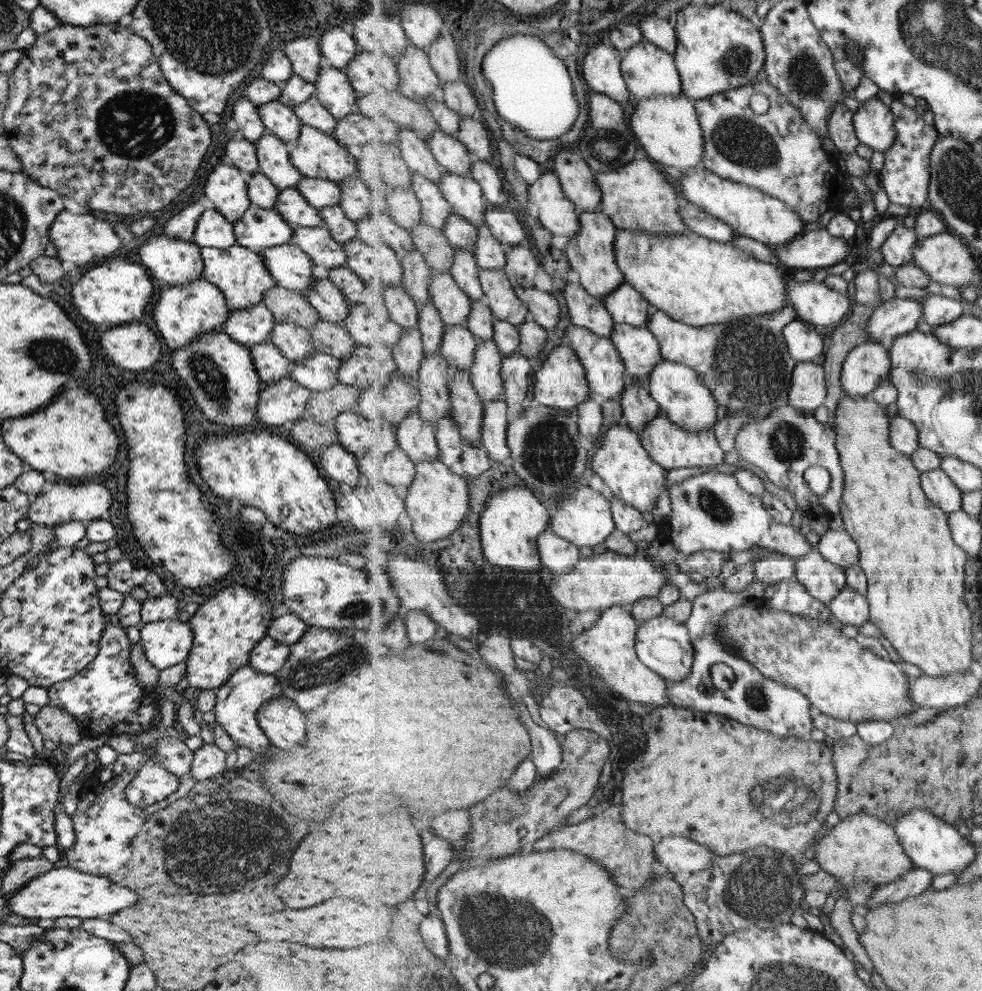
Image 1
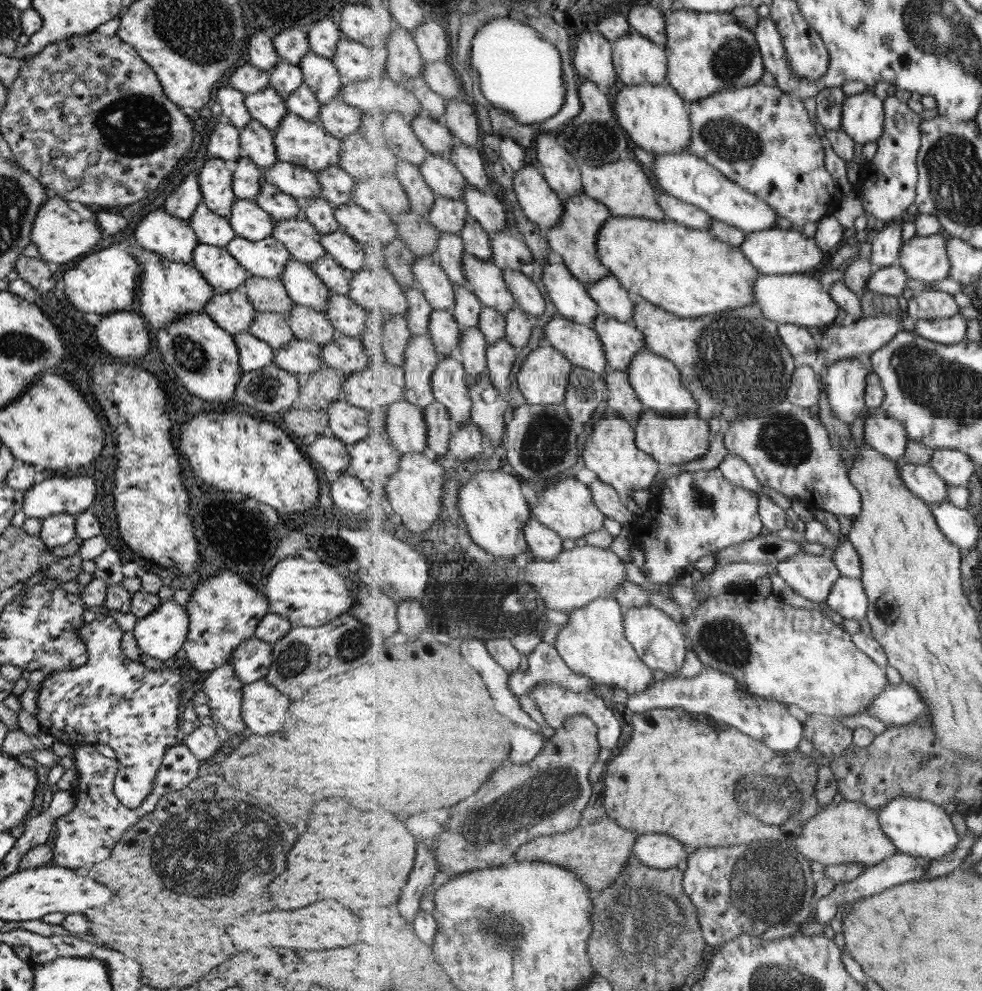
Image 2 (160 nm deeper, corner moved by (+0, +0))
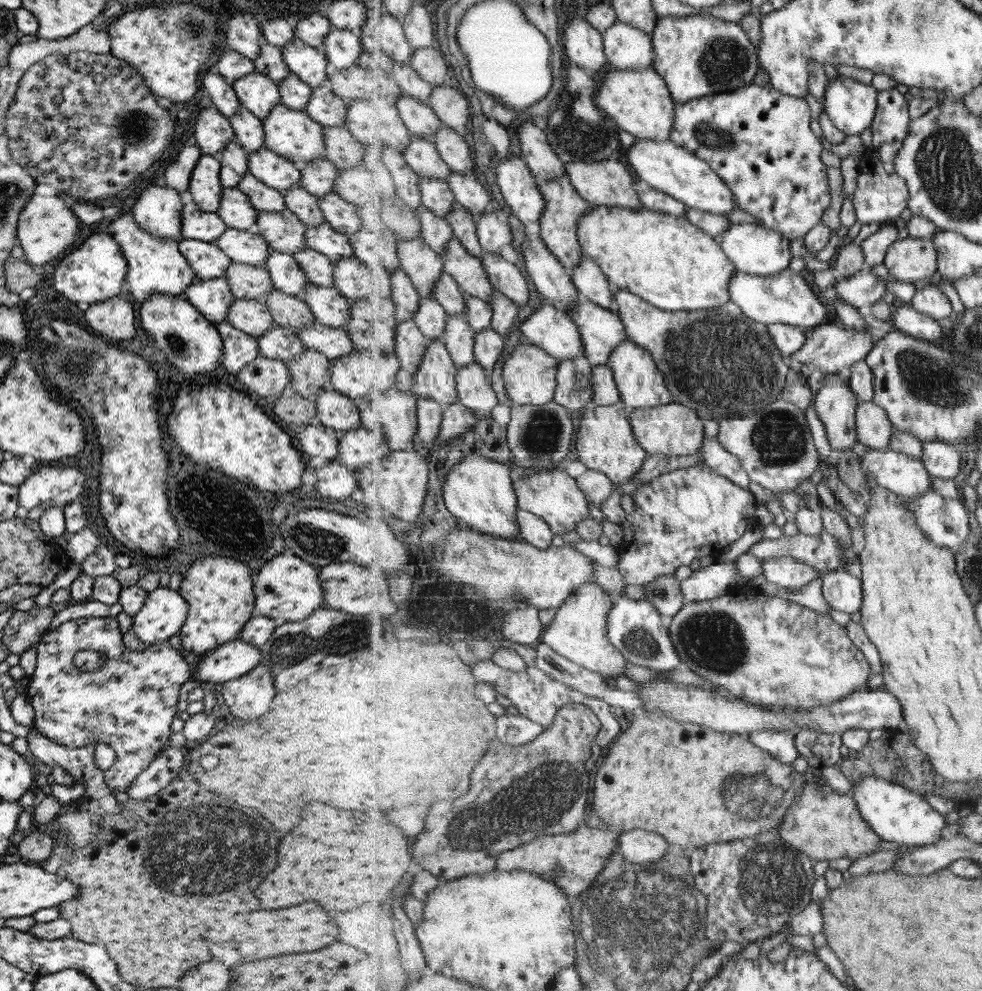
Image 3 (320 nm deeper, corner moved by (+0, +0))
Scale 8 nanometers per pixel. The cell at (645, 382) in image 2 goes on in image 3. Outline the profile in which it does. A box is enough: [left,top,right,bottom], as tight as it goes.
[607,341,674,411]

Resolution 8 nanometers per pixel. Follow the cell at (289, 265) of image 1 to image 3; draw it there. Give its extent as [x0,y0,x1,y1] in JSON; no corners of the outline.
[212,227,269,266]

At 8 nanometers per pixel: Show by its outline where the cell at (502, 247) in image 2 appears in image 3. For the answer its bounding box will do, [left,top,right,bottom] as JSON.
[476,210,513,253]

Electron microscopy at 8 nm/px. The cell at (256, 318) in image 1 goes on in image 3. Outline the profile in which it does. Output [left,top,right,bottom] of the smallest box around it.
[183,278,234,324]

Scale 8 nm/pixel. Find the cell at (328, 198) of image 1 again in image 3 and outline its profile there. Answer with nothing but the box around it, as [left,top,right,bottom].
[246,146,299,192]

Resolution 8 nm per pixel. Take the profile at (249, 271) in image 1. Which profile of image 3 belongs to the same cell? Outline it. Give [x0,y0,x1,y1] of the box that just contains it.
[178,239,230,280]

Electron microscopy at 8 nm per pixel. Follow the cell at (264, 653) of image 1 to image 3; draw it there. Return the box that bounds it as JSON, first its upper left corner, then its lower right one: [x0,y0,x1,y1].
[190,639,260,682]

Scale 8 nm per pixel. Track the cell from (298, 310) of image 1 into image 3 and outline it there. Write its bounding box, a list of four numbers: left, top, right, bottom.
[224,261,273,302]

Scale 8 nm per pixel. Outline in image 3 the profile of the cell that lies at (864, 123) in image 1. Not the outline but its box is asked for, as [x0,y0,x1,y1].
[824,75,878,136]

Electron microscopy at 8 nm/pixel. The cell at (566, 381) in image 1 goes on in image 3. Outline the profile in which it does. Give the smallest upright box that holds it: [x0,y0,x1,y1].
[502,344,560,405]

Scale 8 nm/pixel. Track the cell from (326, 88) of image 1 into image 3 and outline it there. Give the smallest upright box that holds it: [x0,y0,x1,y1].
[279,36,327,88]

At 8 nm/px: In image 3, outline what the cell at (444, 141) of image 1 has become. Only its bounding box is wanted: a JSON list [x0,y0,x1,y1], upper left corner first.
[395,94,443,140]

